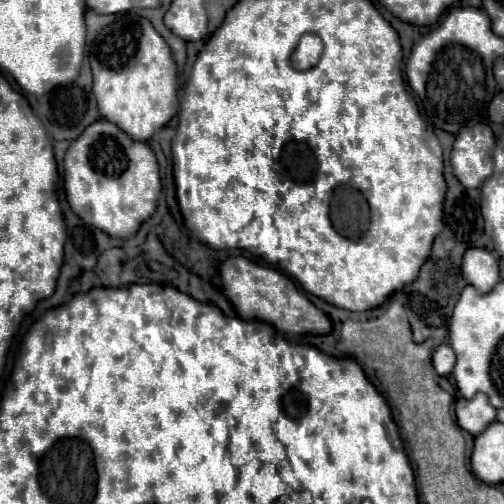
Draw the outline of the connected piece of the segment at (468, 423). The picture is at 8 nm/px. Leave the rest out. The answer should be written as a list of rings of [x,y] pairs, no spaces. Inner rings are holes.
[[[476,394],[472,400],[458,398],[456,420],[460,428],[468,430],[472,436],[478,436],[496,420],[496,408],[488,402],[486,394]]]

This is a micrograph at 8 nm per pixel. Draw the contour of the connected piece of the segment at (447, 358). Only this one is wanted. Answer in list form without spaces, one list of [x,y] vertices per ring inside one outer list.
[[[440,344],[436,348],[432,360],[434,360],[434,368],[440,376],[450,376],[454,370],[454,364],[456,364],[456,354],[448,344]]]

